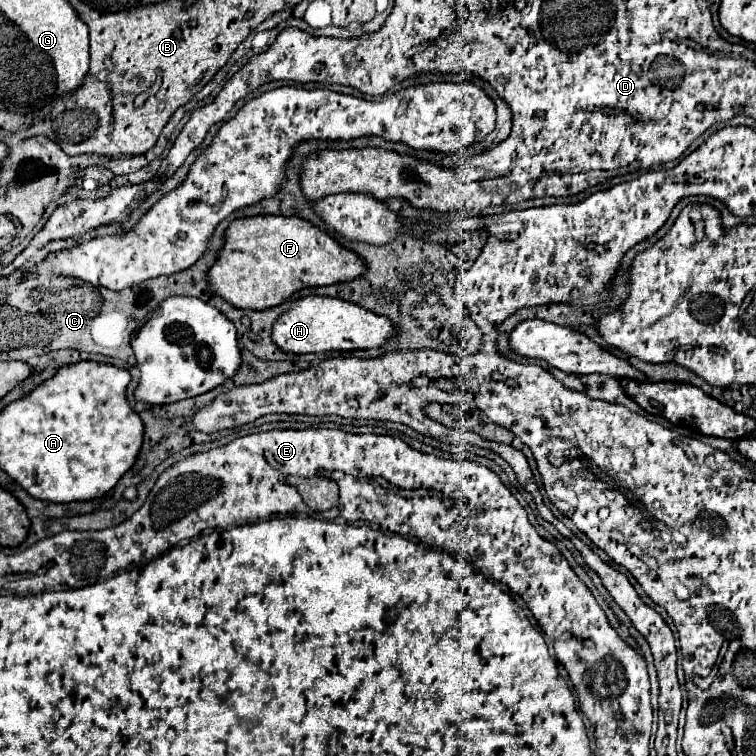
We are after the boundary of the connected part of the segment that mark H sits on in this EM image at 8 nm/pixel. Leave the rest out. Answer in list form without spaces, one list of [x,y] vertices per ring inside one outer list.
[[[303,296],[295,300],[287,308],[287,312],[283,312],[275,320],[271,328],[271,340],[275,342],[275,346],[291,354],[377,348],[385,340],[389,340],[393,334],[395,334],[395,328],[389,318],[367,312],[361,306],[345,302],[341,298],[329,298],[329,296]]]

